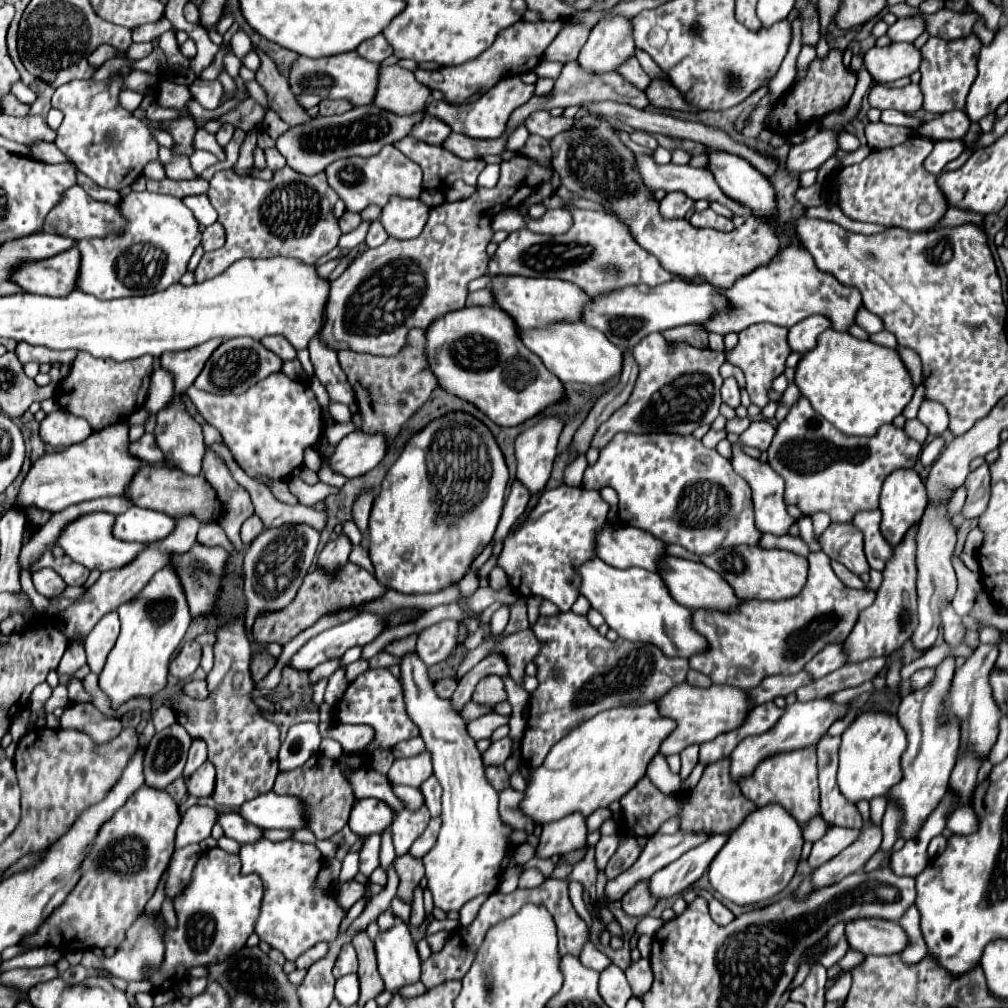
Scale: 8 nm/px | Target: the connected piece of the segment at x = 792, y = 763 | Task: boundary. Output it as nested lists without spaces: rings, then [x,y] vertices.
[[[801,748],[795,752],[783,752],[765,758],[749,776],[739,780],[743,796],[755,802],[759,808],[767,804],[781,804],[799,824],[819,816],[819,784],[817,784],[817,756],[815,748]]]

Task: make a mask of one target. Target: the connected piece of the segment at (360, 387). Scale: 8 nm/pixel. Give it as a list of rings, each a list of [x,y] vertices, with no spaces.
[[[421,328],[407,334],[407,346],[403,346],[395,358],[375,358],[371,354],[355,354],[353,350],[339,350],[337,358],[353,386],[359,414],[363,416],[361,430],[365,432],[385,432],[387,438],[395,438],[403,422],[409,420],[437,388],[437,378],[427,368],[425,330]]]

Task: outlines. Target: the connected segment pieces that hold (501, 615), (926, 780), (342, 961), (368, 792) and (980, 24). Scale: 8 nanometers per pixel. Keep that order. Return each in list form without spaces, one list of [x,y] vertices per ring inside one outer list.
[[[501,606],[493,616],[491,616],[491,626],[495,632],[503,632],[505,626],[509,622],[509,608],[507,606]]]
[[[953,658],[943,660],[937,666],[935,678],[927,686],[905,696],[897,710],[897,718],[899,718],[903,730],[907,732],[909,744],[907,744],[907,750],[901,760],[903,780],[899,784],[895,784],[885,798],[901,810],[899,838],[903,838],[903,840],[913,840],[919,834],[927,816],[939,806],[939,802],[943,800],[943,796],[947,792],[949,774],[957,760],[959,726],[955,722],[949,722],[949,724],[937,722],[937,716],[941,714],[939,710],[943,710],[943,698],[953,680],[953,672],[955,672],[955,660]]]
[[[347,944],[345,956],[339,956],[337,962],[335,962],[335,968],[333,968],[333,976],[335,978],[341,978],[341,976],[351,974],[351,972],[357,972],[357,954],[355,954],[355,948],[351,944]]]
[[[361,768],[357,772],[351,772],[349,782],[355,792],[355,798],[379,798],[387,802],[387,806],[391,806],[395,814],[405,808],[405,802],[393,794],[391,782],[373,768]]]
[[[979,18],[979,20],[975,22],[973,32],[977,34],[977,38],[981,38],[981,40],[983,40],[983,44],[989,44],[989,42],[993,40],[993,36],[995,36],[995,34],[985,26],[985,20],[983,20],[983,18]]]

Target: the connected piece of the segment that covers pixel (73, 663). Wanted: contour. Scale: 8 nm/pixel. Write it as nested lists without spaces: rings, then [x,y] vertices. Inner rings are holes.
[[[75,642],[67,648],[67,652],[63,654],[61,658],[61,664],[57,670],[63,670],[65,674],[73,674],[75,670],[79,670],[81,666],[85,666],[87,660],[85,660],[85,648],[81,642]]]

